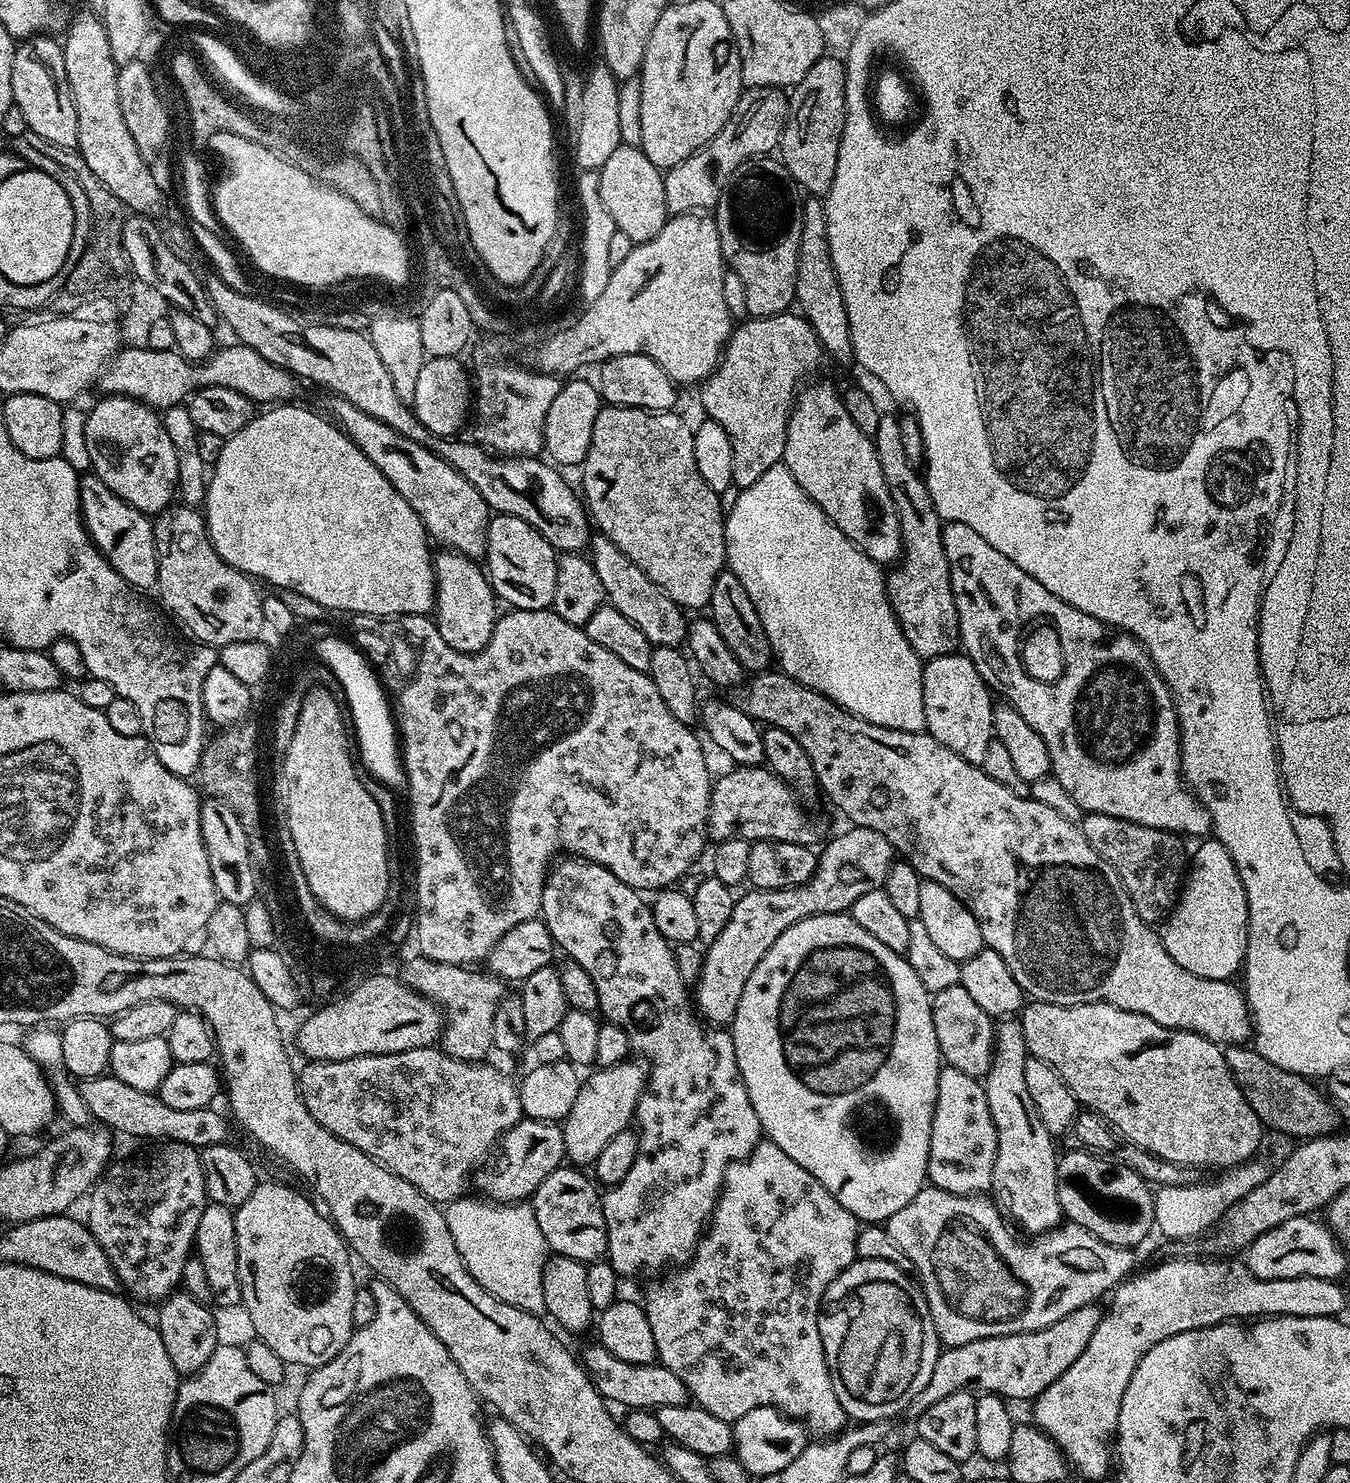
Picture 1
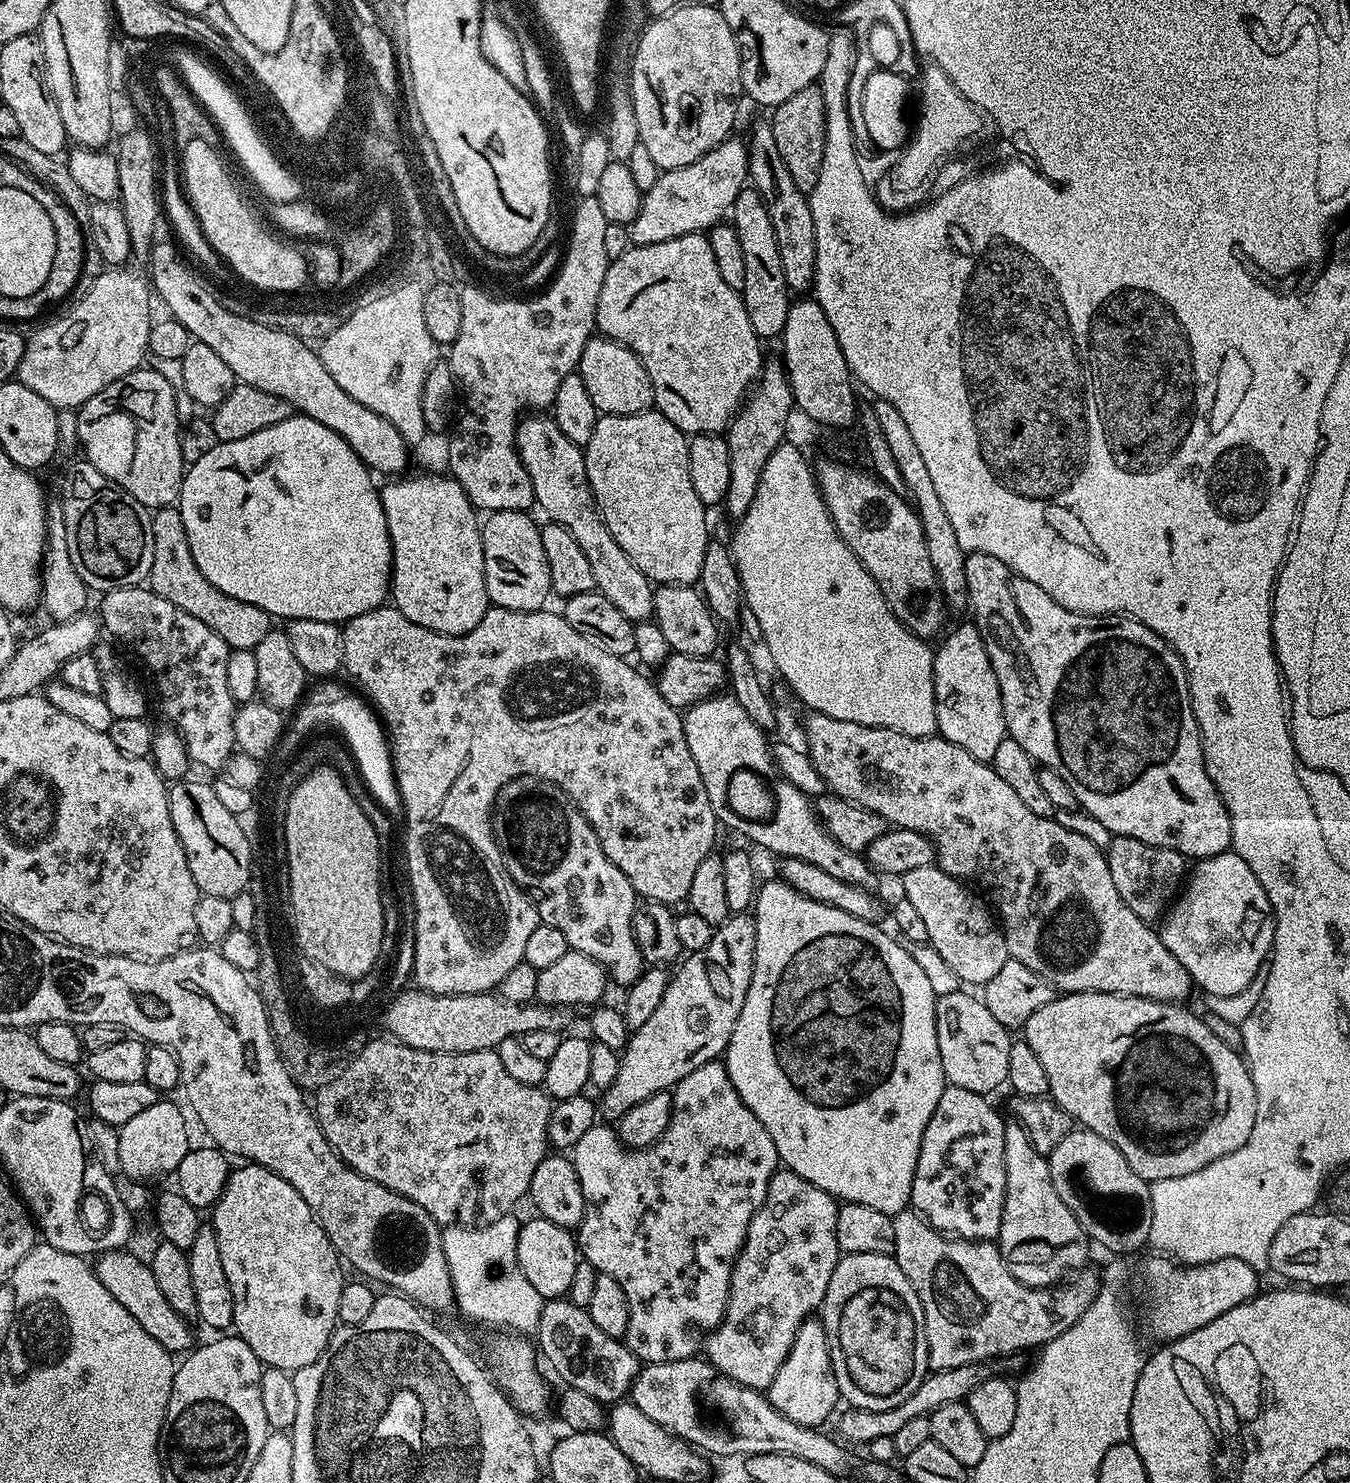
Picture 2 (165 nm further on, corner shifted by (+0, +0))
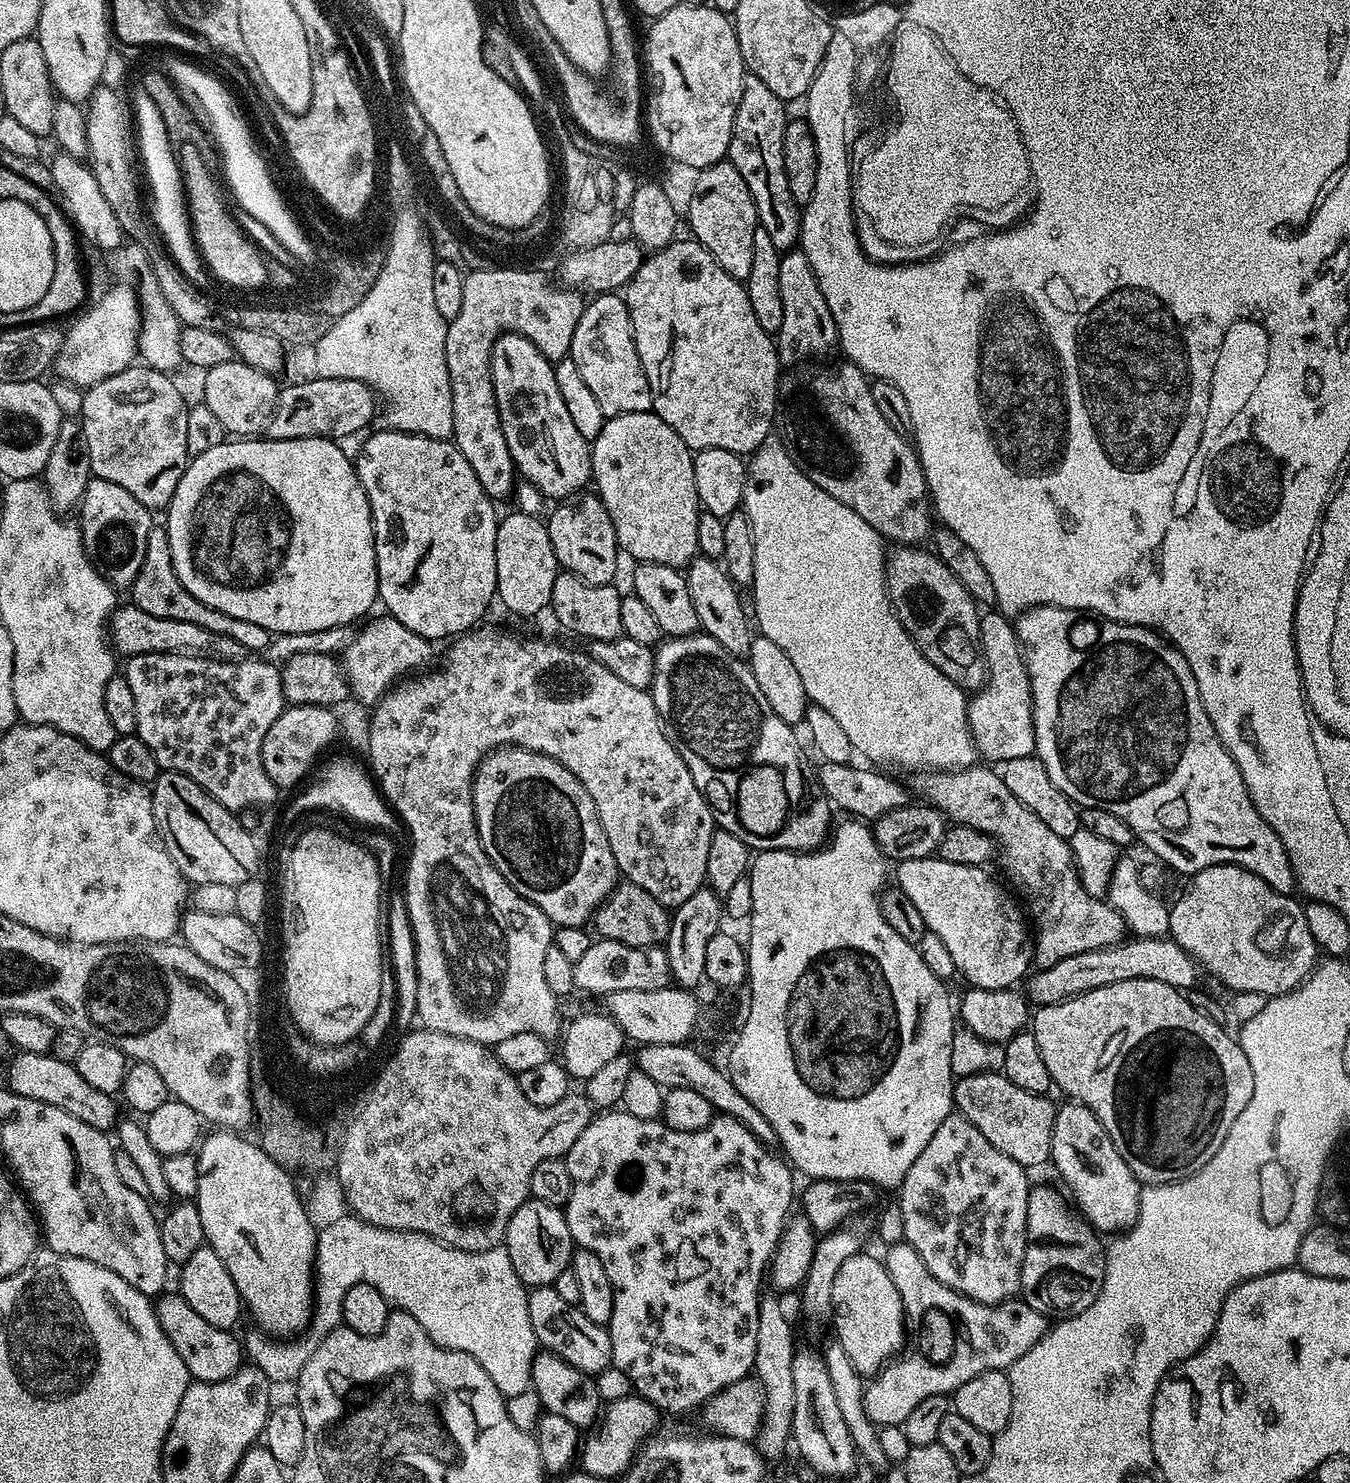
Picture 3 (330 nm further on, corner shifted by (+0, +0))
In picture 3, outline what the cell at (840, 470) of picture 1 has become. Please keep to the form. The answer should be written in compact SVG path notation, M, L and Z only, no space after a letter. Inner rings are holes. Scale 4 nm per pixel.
M896 546L893 549L886 556L884 583L889 596L887 599L900 619L901 629L910 634L918 650L922 650L924 657L938 666L950 682L965 690L983 688L988 668L984 665L984 652L980 649L982 612L977 601L972 599L966 587L935 551L924 546Z

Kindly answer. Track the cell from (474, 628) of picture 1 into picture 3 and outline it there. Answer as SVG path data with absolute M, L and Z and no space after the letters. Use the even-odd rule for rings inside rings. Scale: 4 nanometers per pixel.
M376 430L376 433L374 433L374 434L373 434L373 436L372 436L372 437L370 437L370 438L369 438L369 440L368 440L368 441L366 441L366 442L365 442L365 444L364 444L364 449L362 449L362 450L361 450L361 452L360 452L360 457L359 457L359 456L358 456L358 455L357 455L357 456L356 456L356 457L355 457L355 460L354 460L354 463L355 463L355 466L356 466L356 473L357 473L357 474L358 474L358 478L359 478L359 479L360 479L360 481L361 481L361 482L362 482L362 490L366 490L366 498L367 498L367 499L368 499L368 501L369 501L369 502L370 502L370 510L371 510L371 511L372 511L372 525L373 525L373 526L374 526L374 550L375 550L375 551L376 551L376 573L377 573L377 574L378 574L378 600L379 600L379 603L380 603L380 604L381 604L381 605L382 605L382 604L383 604L383 603L384 603L384 608L383 608L383 611L384 611L384 612L385 612L385 613L387 613L387 615L389 615L389 616L393 616L393 618L394 618L394 619L395 619L395 620L397 620L397 621L398 621L398 622L402 622L402 626L406 626L406 630L414 630L414 634L418 634L418 635L419 635L419 636L421 636L421 637L422 637L422 638L426 638L426 639L427 639L427 640L430 640L430 641L433 641L433 642L439 642L439 640L444 640L444 639L445 639L445 640L444 640L444 641L447 641L447 640L448 640L448 639L449 639L449 638L455 638L455 637L457 637L457 636L459 636L459 635L461 635L461 634L463 634L463 633L465 633L465 632L467 632L467 631L469 631L469 630L471 630L471 629L473 629L473 628L475 628L475 627L477 627L477 624L478 624L478 623L479 623L479 622L480 622L480 621L481 621L481 620L479 620L479 619L480 619L480 618L481 618L481 617L482 617L482 616L483 616L483 614L484 614L484 611L486 611L486 610L487 610L487 608L488 608L488 607L490 607L490 606L491 606L491 604L492 604L492 600L493 600L493 604L494 604L494 597L495 597L495 596L496 596L496 579L497 579L497 578L498 578L498 562L497 562L497 561L496 561L496 526L497 526L497 523L498 523L498 511L497 511L497 512L496 512L496 508L497 508L497 505L496 505L496 504L495 504L495 503L494 503L494 501L493 501L493 499L492 499L492 498L491 498L491 497L489 497L489 496L488 496L488 494L487 494L487 492L486 492L486 490L484 490L484 489L483 489L483 488L482 488L482 484L481 484L481 483L480 483L480 482L478 482L478 477L476 477L476 476L475 476L475 474L474 474L474 469L473 469L473 468L472 468L472 467L470 467L470 462L466 462L466 458L462 458L462 454L461 454L461 453L460 453L460 452L459 452L459 450L457 450L457 449L456 449L456 446L455 446L455 443L453 443L453 441L452 441L452 440L451 440L451 439L447 439L447 440L439 440L439 439L438 439L438 438L430 438L430 437L429 437L429 436L419 436L419 435L418 435L418 434L410 434L410 433L409 433L409 432L390 432L390 431L387 431L387 430Z

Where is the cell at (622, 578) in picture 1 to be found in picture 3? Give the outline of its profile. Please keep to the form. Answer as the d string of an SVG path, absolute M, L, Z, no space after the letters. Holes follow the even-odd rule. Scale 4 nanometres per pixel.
M503 332L492 347L490 367L500 429L506 438L506 446L510 450L510 458L516 464L517 473L552 502L559 502L567 496L585 491L592 479L592 449L589 440L578 434L570 413L566 410L566 402L562 402L553 361L545 358L538 346L530 342L530 338L517 332Z

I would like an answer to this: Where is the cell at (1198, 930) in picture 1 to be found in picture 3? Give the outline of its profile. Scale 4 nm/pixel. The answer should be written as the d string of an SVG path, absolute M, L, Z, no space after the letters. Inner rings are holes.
M1219 864L1218 866L1206 866L1206 870L1191 873L1187 877L1188 885L1180 892L1180 897L1176 901L1171 901L1169 907L1169 933L1171 939L1176 941L1178 946L1182 946L1182 950L1186 950L1186 954L1190 954L1193 960L1201 969L1204 968L1216 980L1221 980L1226 987L1232 988L1233 993L1238 992L1263 992L1266 997L1284 996L1307 979L1309 973L1315 968L1318 962L1318 949L1314 942L1313 934L1306 923L1304 907L1300 902L1296 902L1292 896L1286 894L1278 894L1278 890L1274 890L1262 878L1258 878L1250 870L1239 868L1233 864Z

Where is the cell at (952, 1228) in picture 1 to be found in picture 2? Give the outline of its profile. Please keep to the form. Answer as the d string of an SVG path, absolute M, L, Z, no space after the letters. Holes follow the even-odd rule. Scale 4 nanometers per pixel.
M905 1210L896 1213L892 1217L892 1225L894 1226L894 1258L898 1262L898 1266L902 1270L902 1274L906 1274L906 1278L910 1278L910 1286L914 1286L914 1290L918 1294L918 1298L922 1302L922 1310L924 1311L924 1325L926 1326L926 1334L928 1335L928 1367L931 1371L942 1372L957 1368L958 1366L983 1365L983 1360L992 1360L995 1356L1008 1356L1011 1352L1024 1352L1027 1348L1033 1350L1039 1349L1045 1344L1049 1344L1054 1338L1058 1338L1058 1334L1065 1332L1070 1326L1074 1326L1074 1322L1078 1322L1078 1318L1082 1318L1082 1314L1094 1302L1097 1292L1100 1291L1101 1281L1092 1272L1085 1271L1085 1276L1077 1275L1073 1284L1069 1282L1061 1283L1059 1286L1053 1286L1047 1290L1042 1288L1031 1288L1022 1282L1018 1282L1018 1278L1014 1278L1008 1269L1008 1263L1002 1258L999 1247L992 1242L977 1242L974 1240L958 1240L950 1236L944 1235L943 1232L937 1232L935 1228L929 1226L928 1221L923 1216L912 1210Z

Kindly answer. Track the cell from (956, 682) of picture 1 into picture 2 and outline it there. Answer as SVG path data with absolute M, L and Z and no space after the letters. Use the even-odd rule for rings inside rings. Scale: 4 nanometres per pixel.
M967 623L958 625L952 633L949 631L939 641L941 644L935 645L934 648L932 661L936 675L936 731L954 746L966 750L966 754L991 762L999 744L1008 735L1006 718L1002 710L1002 690L998 688L998 677L994 674L994 666L990 664L990 654L986 652L980 629L975 623Z

